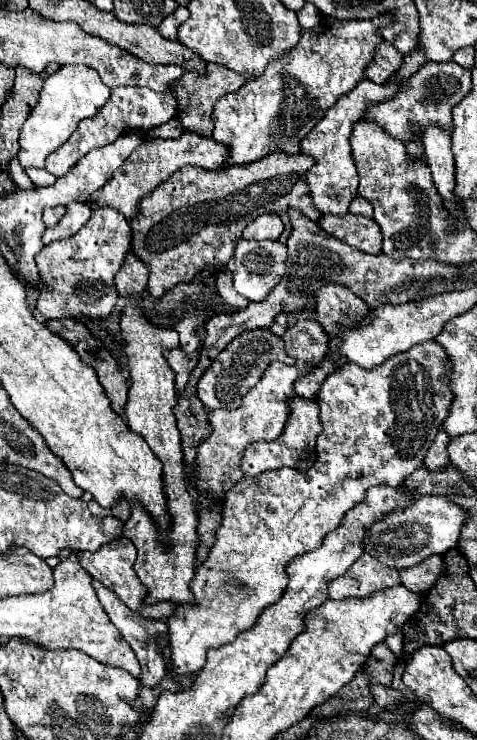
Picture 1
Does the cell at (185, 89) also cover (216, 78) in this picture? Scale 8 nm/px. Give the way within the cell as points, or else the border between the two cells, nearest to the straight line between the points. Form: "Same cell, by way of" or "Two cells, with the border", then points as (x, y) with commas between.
Same cell, by way of (200, 82)

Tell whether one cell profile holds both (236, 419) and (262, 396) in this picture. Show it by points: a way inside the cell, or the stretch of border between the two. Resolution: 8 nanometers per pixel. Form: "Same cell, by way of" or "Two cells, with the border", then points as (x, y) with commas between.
Same cell, by way of (238, 415), (260, 406)

